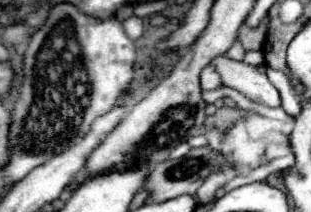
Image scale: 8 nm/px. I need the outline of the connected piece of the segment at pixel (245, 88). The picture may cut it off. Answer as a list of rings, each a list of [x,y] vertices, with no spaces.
[[[215,57],[211,63],[219,71],[223,85],[237,89],[239,93],[243,93],[255,103],[261,103],[267,107],[281,107],[279,91],[271,85],[265,73],[257,71],[257,67],[251,67],[243,61],[233,61],[227,57]]]

